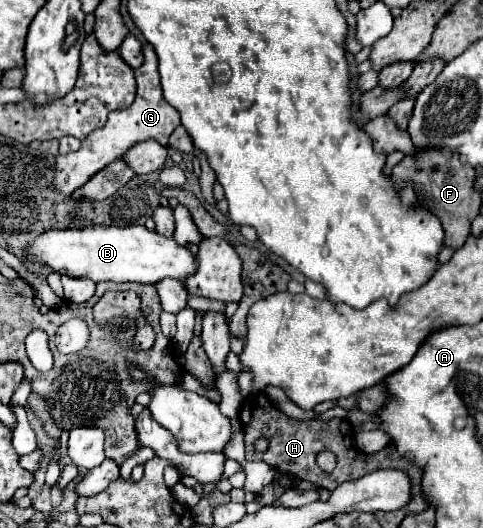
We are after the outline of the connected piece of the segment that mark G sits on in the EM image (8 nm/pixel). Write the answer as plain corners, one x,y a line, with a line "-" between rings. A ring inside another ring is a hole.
145,41
141,43
143,49
143,65
135,69
135,79
137,79
137,97
133,105
125,111
115,111
109,115
105,127
99,131
93,131
89,137
81,141
81,149
75,153
67,155
57,155
55,157
55,177
53,177
53,187
63,193
63,195
73,195
75,189
83,187
97,171
107,167
111,161
119,159
123,151
127,151
131,145
155,139
161,145
167,147
169,135
181,125
179,113
163,99
161,95
161,85
159,85
159,71
157,71
157,57
151,45

